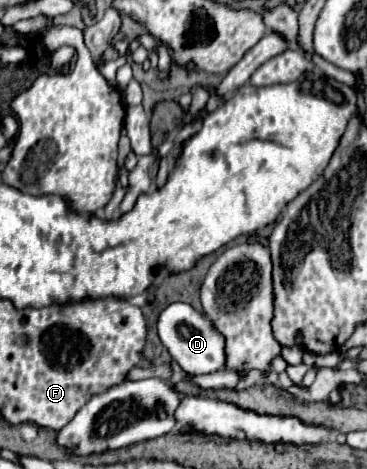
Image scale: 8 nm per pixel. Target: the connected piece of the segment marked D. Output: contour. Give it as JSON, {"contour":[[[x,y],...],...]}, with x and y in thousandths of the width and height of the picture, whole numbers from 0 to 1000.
{"contour":[[[474,644],[463,648],[431,678],[431,712],[469,768],[512,797],[578,797],[594,789],[616,789],[616,751],[610,751],[610,716],[583,699],[583,691],[534,665],[518,648]]]}

